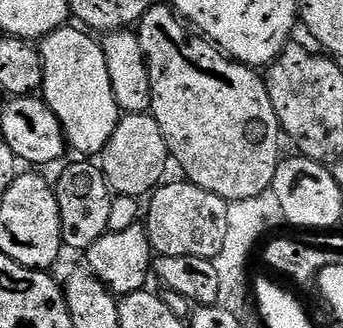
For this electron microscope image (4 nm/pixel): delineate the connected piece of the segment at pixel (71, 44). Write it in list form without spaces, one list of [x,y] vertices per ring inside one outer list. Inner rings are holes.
[[[71,26],[58,27],[38,44],[43,59],[41,98],[53,109],[57,121],[61,121],[68,148],[80,151],[83,157],[99,157],[118,127],[121,112],[117,97],[113,97],[113,81],[109,81],[102,42],[94,34]]]

